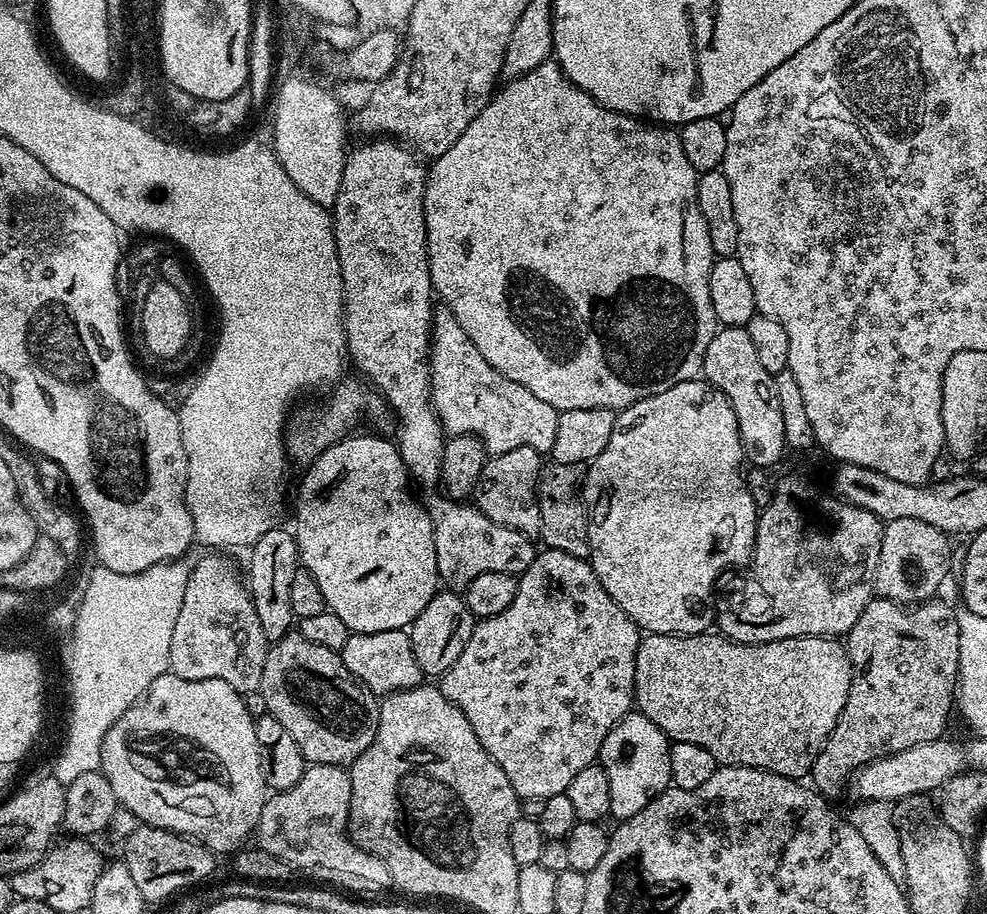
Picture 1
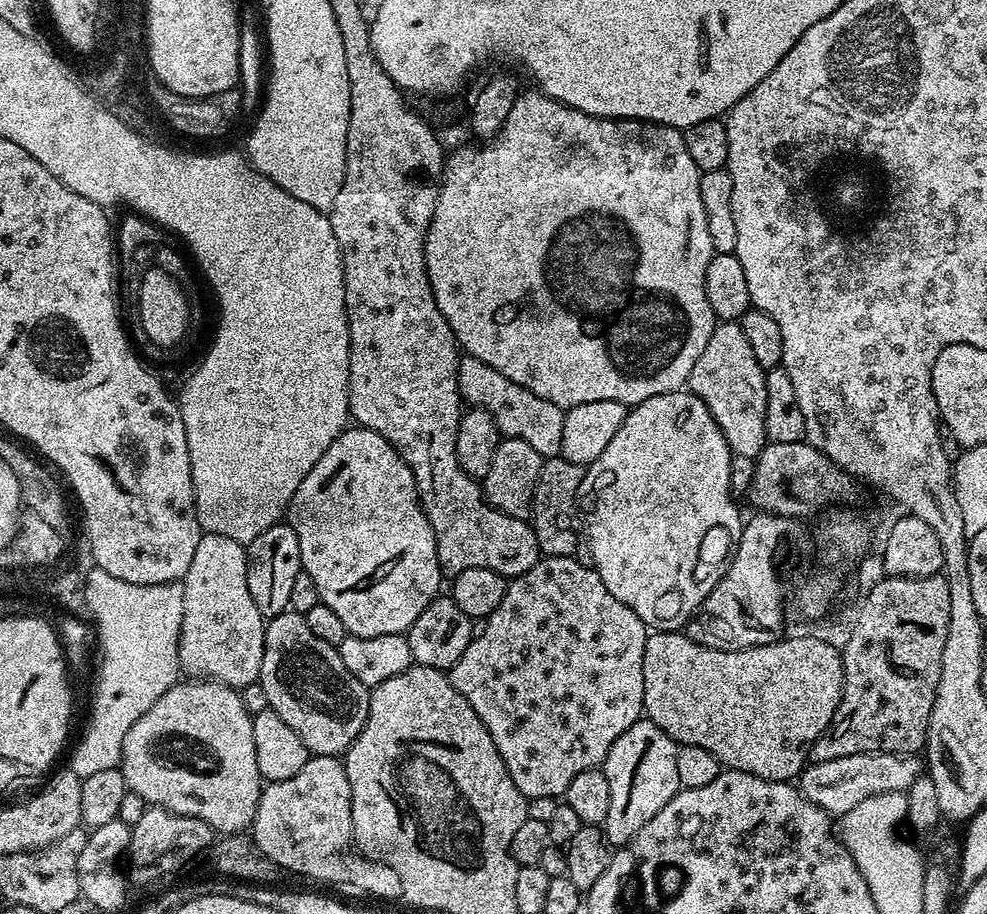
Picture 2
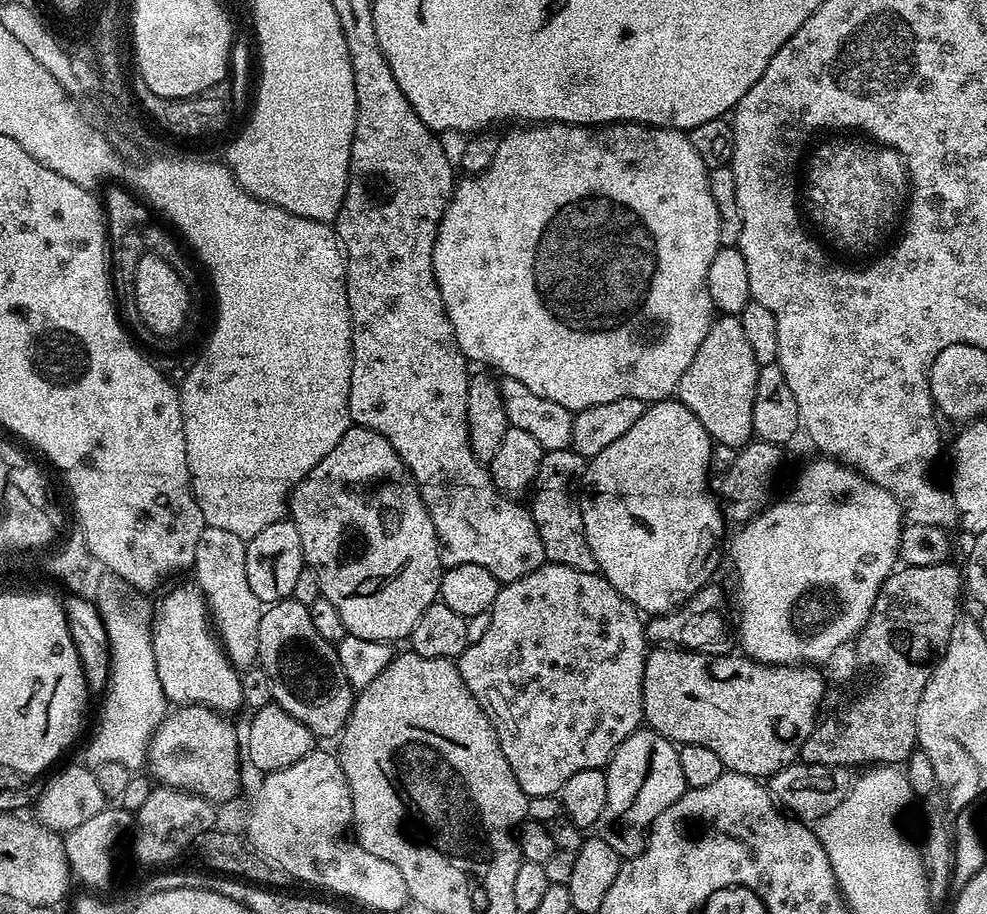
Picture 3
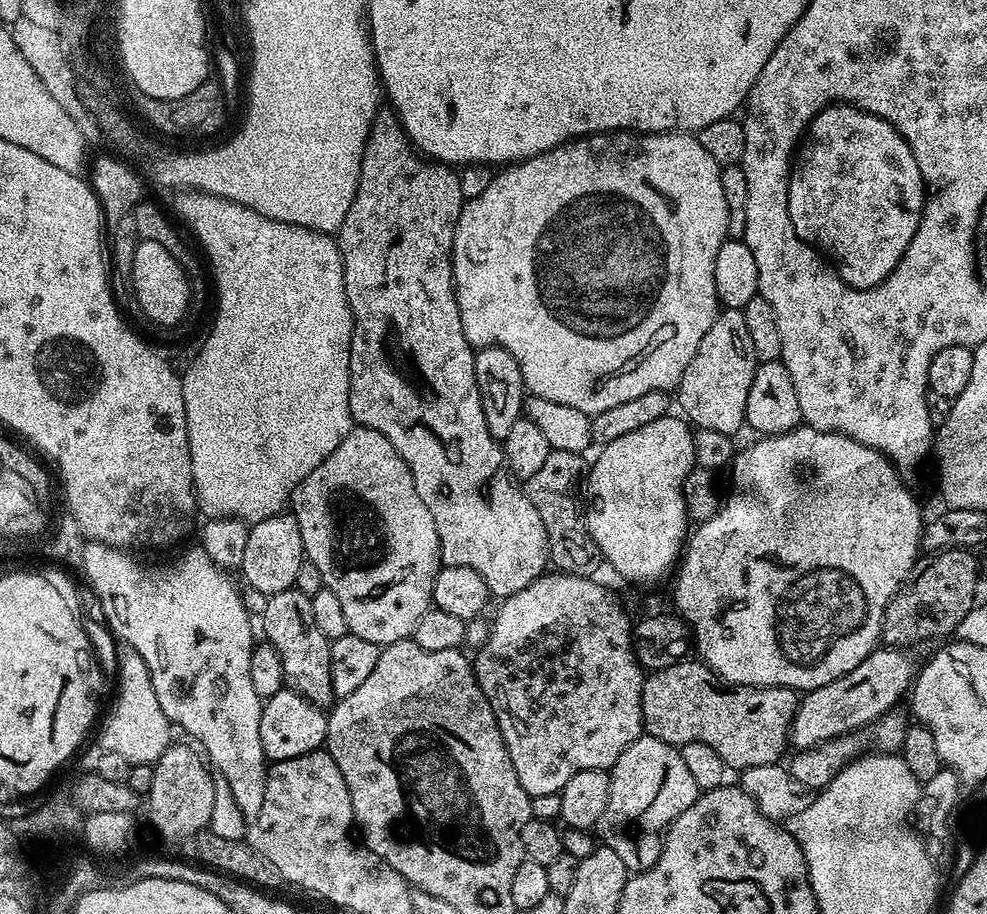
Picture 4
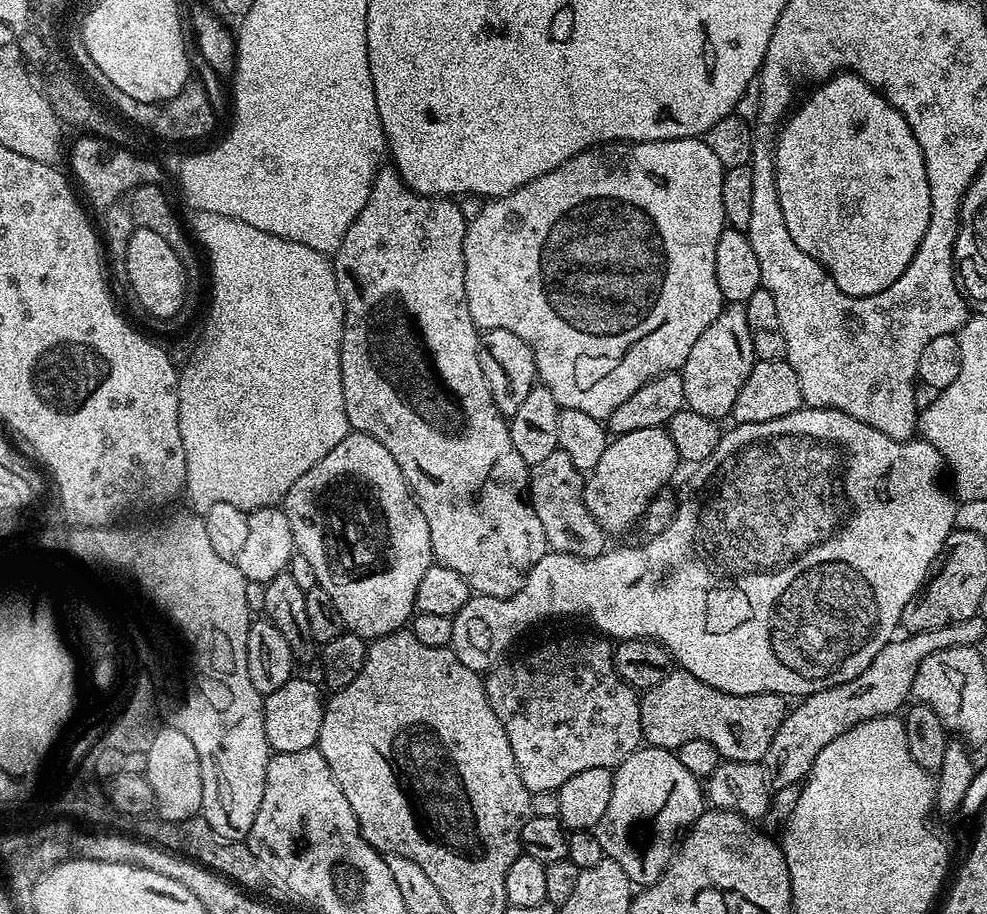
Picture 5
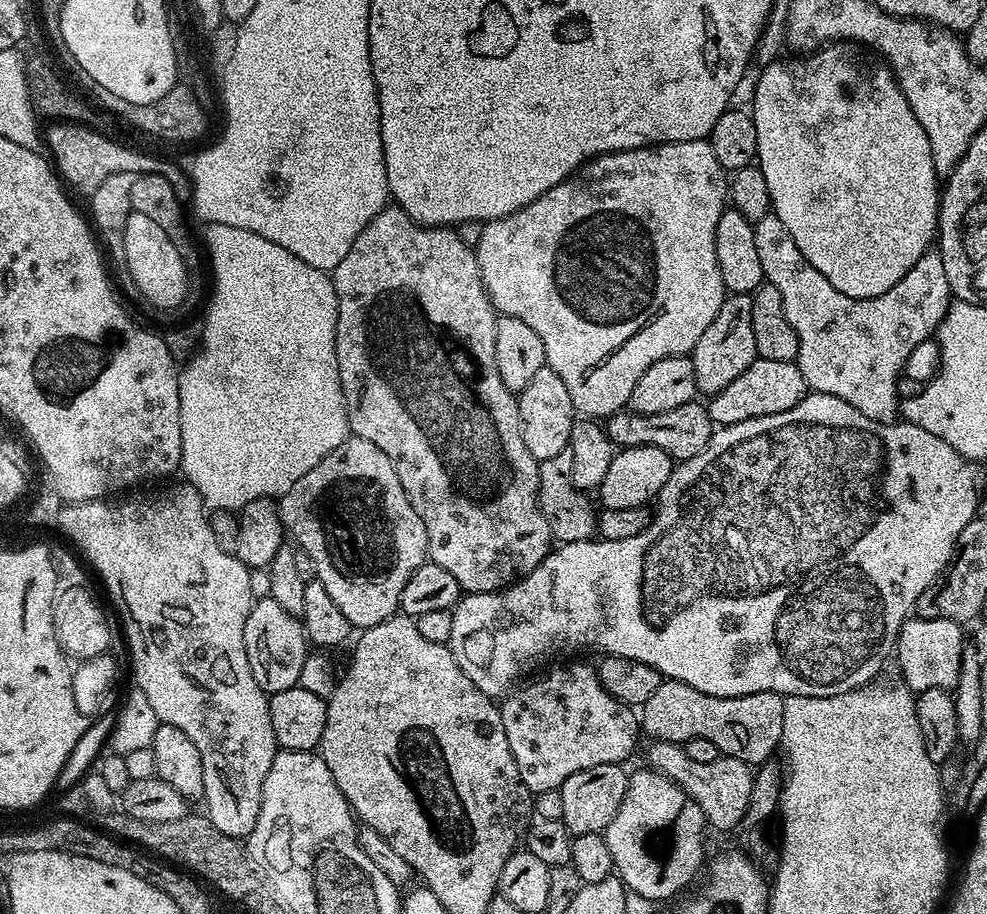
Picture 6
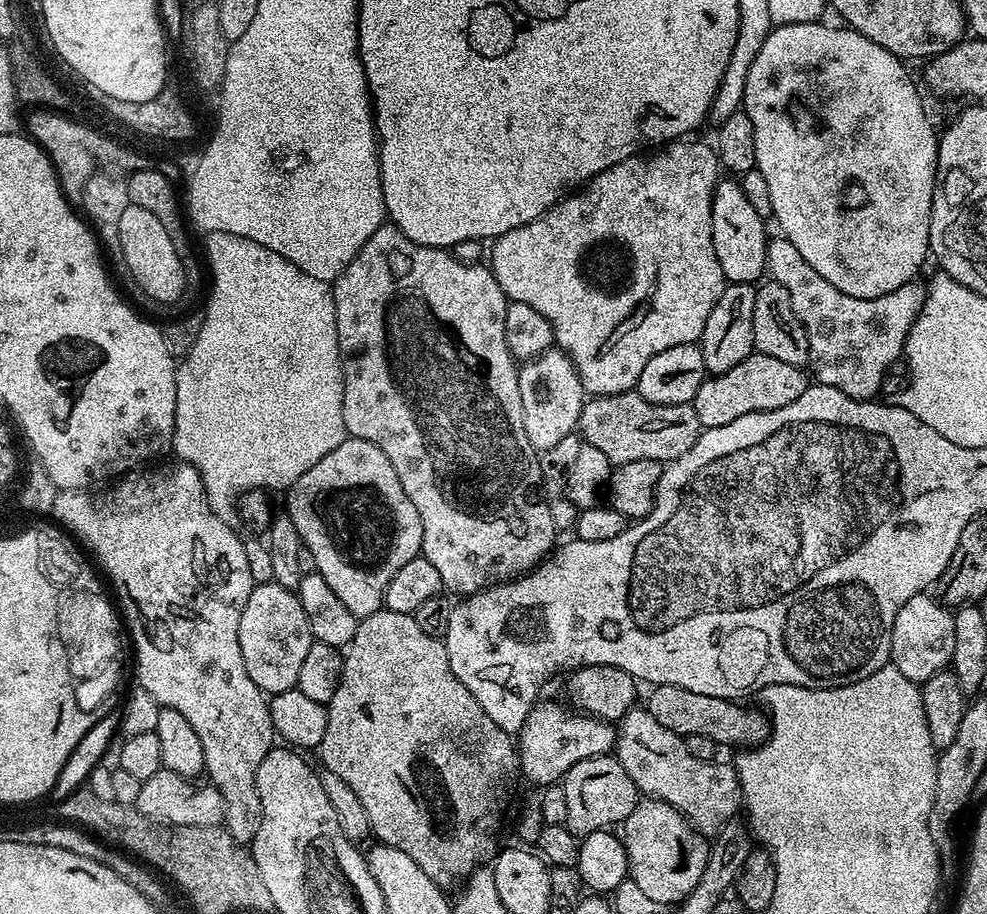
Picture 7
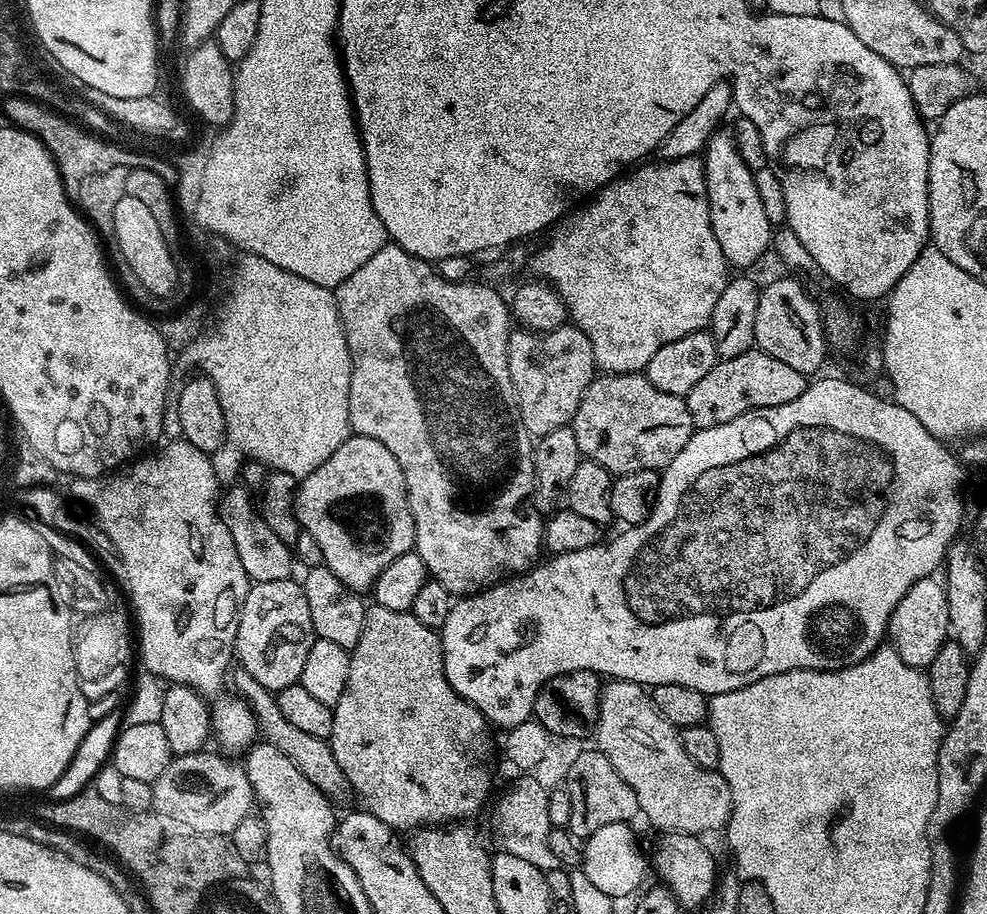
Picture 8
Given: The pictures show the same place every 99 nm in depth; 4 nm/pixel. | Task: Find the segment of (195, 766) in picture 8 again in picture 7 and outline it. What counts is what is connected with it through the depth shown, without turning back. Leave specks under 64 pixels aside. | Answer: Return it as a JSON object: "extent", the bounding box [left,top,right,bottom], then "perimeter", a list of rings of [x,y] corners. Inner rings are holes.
{"extent":[135,767,224,828],"perimeter":[[[160,767],[150,778],[141,780],[138,798],[135,802],[137,812],[147,820],[161,826],[173,828],[214,828],[224,819],[224,799],[210,782],[196,784],[191,776],[174,774],[174,770]]]}

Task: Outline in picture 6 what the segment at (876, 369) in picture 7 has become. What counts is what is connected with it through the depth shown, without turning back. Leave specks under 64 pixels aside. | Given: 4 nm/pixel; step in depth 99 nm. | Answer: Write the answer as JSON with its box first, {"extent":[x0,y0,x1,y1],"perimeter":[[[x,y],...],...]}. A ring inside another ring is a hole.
{"extent":[754,214,953,421],"perimeter":[[[775,214],[755,221],[754,243],[758,258],[762,261],[764,279],[778,289],[778,294],[782,294],[786,322],[790,322],[790,326],[794,326],[794,334],[798,334],[798,354],[794,362],[802,370],[802,378],[808,383],[809,389],[842,398],[842,402],[850,402],[854,410],[862,410],[862,414],[871,420],[895,421],[901,399],[899,384],[905,375],[907,359],[919,343],[935,337],[953,299],[939,251],[926,250],[922,258],[918,258],[918,262],[906,270],[906,278],[891,286],[886,293],[878,294],[878,298],[855,300],[834,290],[830,281],[818,274],[818,270],[814,270],[806,258],[802,258],[802,250],[798,250],[798,246],[794,246],[794,238],[790,238],[790,230],[782,226],[782,218]]]}

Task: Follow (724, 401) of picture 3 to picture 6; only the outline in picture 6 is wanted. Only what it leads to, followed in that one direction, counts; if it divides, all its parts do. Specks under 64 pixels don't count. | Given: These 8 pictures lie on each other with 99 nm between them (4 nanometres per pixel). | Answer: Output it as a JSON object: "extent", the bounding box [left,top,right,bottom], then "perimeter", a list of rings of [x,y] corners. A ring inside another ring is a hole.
{"extent":[690,295,758,394],"perimeter":[[[725,295],[718,314],[714,314],[714,322],[706,326],[706,334],[698,338],[690,358],[694,362],[696,390],[700,394],[715,394],[726,390],[726,386],[730,386],[730,382],[734,382],[734,378],[738,378],[742,370],[746,370],[758,359],[754,346],[751,295]]]}

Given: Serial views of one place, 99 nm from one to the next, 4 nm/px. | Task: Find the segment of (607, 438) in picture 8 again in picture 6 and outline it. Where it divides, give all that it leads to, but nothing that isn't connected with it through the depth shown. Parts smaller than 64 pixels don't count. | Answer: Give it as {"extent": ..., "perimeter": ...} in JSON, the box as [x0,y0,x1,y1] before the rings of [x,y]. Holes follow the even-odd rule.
{"extent":[606,402,714,461],"perimeter":[[[693,402],[686,406],[677,406],[675,410],[666,410],[666,414],[642,414],[637,416],[628,410],[621,410],[614,416],[607,417],[606,431],[613,445],[620,448],[633,448],[634,446],[658,446],[673,461],[689,460],[710,442],[714,425],[707,407],[703,403]]]}

